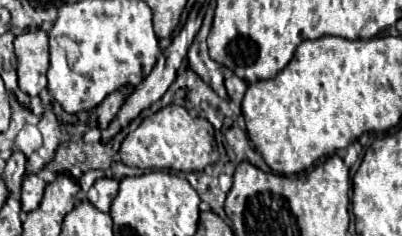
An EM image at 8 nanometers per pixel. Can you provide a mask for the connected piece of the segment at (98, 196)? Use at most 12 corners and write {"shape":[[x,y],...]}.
{"shape":[[102,177],[86,193],[94,207],[108,213],[118,195],[116,179]]}

